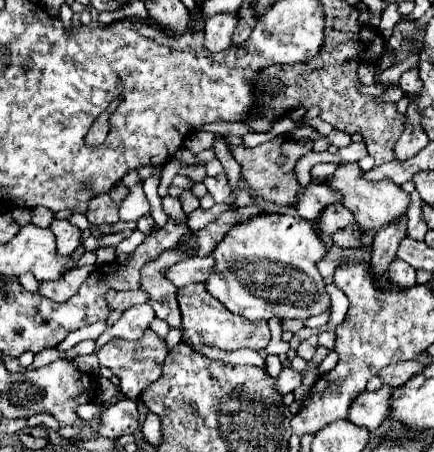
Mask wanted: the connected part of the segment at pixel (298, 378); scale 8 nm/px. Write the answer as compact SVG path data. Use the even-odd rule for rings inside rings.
M284 368L278 376L278 390L282 394L288 394L288 392L294 392L304 380L304 372L296 372L292 368Z

